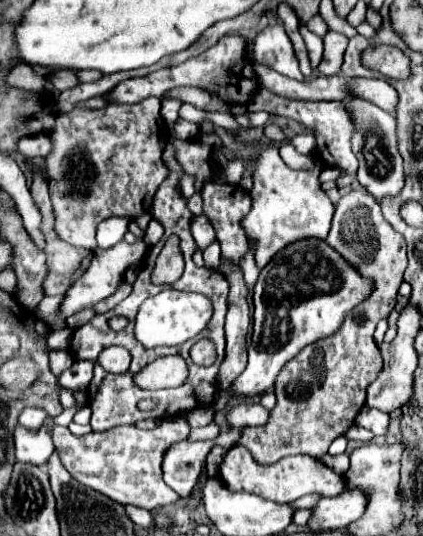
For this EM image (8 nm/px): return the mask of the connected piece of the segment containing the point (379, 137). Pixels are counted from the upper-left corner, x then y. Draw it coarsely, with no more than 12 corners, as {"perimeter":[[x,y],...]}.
{"perimeter":[[359,98],[359,184],[377,200],[403,190],[395,118]]}

